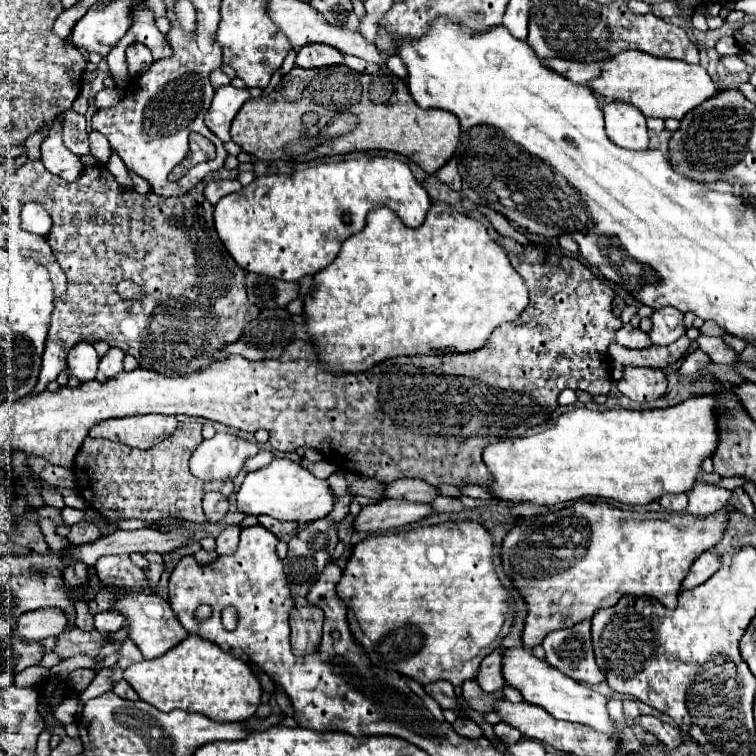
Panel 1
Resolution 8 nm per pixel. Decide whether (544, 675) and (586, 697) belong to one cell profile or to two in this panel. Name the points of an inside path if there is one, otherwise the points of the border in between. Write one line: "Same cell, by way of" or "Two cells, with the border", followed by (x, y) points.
Same cell, by way of (559, 681)

